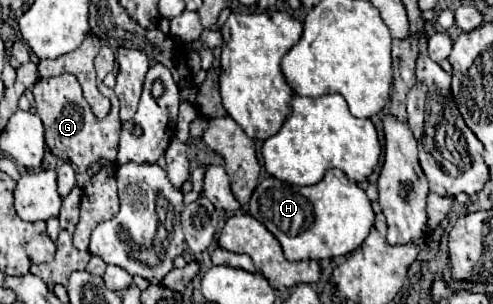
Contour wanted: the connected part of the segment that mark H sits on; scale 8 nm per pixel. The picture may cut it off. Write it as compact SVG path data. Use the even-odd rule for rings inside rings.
M329 169L325 177L311 187L297 187L267 177L253 191L249 215L261 221L279 239L289 261L343 257L361 247L375 223L375 213L365 191L339 169Z

